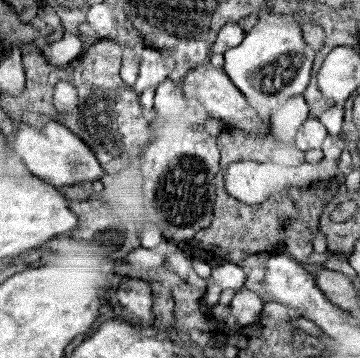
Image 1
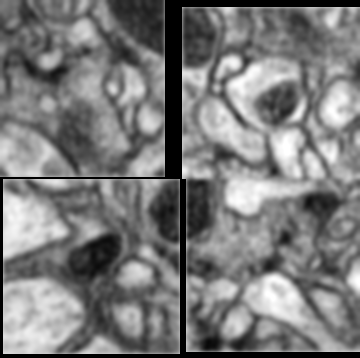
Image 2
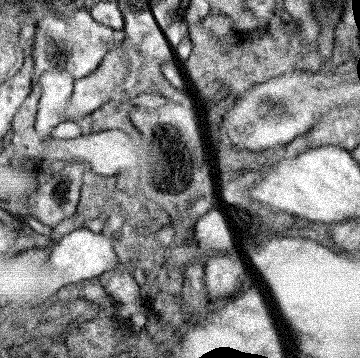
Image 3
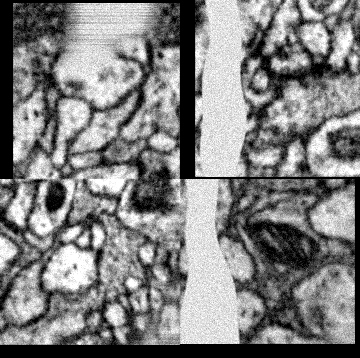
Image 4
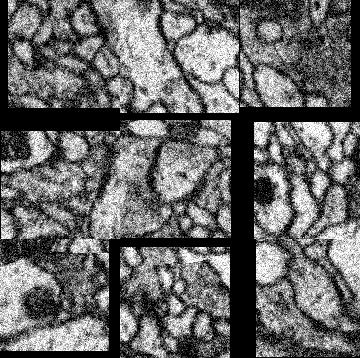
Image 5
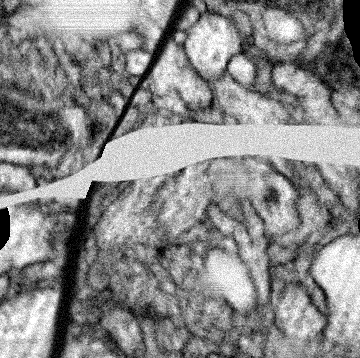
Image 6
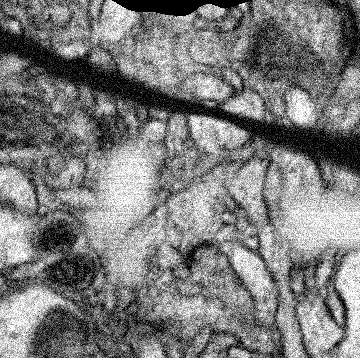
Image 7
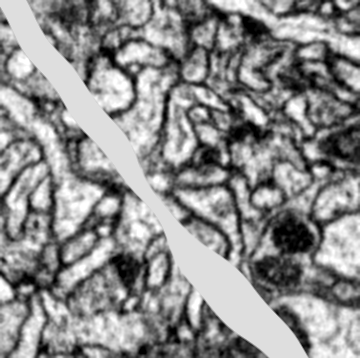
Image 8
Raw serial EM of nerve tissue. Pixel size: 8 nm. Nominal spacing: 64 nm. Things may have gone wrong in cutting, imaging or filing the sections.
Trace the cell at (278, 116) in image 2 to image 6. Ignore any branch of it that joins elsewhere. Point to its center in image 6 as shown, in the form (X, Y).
(208, 46)

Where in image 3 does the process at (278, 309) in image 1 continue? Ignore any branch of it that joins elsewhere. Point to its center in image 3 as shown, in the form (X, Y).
(91, 291)

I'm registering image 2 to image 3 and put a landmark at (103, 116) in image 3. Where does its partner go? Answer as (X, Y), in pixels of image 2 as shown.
(240, 171)

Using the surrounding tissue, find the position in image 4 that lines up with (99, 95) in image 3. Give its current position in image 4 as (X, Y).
(118, 128)

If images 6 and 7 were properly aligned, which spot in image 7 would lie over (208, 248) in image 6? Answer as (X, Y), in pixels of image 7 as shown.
(233, 247)

